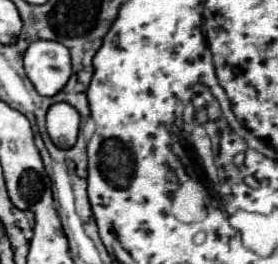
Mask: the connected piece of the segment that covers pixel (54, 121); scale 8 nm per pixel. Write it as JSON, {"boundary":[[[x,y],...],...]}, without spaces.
{"boundary":[[[54,103],[46,113],[48,135],[56,147],[68,149],[76,143],[80,115],[70,103]]]}

